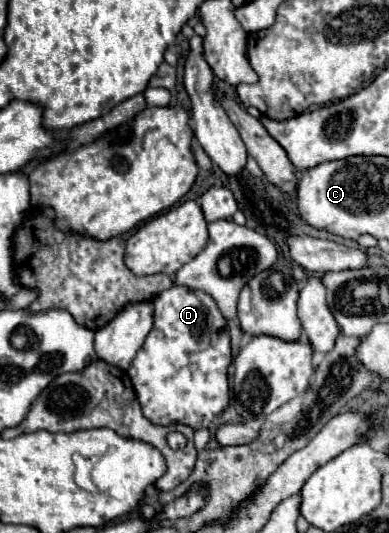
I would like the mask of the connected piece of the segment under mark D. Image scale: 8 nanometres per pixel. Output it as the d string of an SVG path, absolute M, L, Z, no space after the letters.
M173 285L155 297L153 329L127 373L149 421L155 425L185 423L201 429L209 427L229 403L229 363L229 329L213 297L205 291Z

